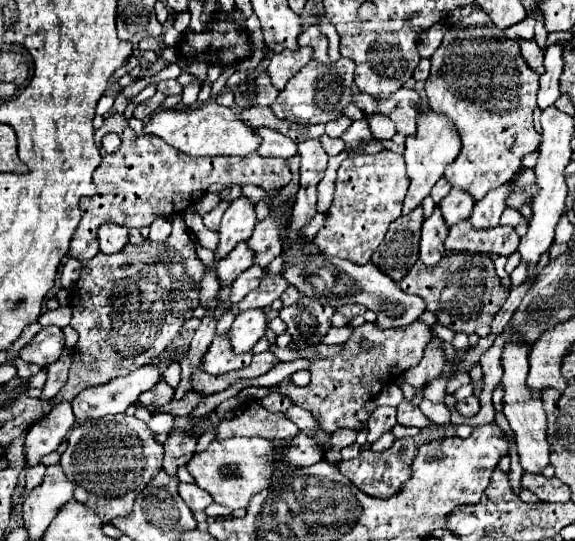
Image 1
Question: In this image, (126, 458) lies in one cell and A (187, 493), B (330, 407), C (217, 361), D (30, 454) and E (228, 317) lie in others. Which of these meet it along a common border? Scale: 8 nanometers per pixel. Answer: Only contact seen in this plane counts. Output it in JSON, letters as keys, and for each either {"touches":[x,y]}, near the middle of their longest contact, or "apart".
{"A":"apart","B":"apart","C":"apart","D":{"touches":[70,429]},"E":"apart"}

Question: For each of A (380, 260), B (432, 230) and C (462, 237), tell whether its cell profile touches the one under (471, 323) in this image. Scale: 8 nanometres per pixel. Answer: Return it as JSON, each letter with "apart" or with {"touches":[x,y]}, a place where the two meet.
{"A":{"touches":[407,270]},"B":{"touches":[432,265]},"C":{"touches":[473,252]}}

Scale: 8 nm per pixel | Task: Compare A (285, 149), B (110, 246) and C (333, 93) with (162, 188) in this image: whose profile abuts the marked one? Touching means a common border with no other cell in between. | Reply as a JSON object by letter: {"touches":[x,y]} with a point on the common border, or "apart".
{"A":{"touches":[271,156]},"B":{"touches":[106,223]},"C":"apart"}

